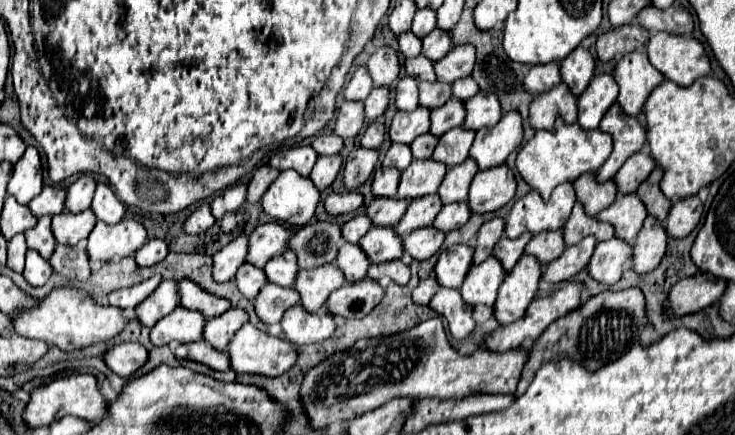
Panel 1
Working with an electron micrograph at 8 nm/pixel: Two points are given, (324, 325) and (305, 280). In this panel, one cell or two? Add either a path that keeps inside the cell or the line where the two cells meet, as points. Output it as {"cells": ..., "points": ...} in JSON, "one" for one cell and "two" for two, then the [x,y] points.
{"cells":"two","points":[[298,303],[301,305],[301,308],[304,308],[304,311],[308,313],[317,313],[324,311]]}

